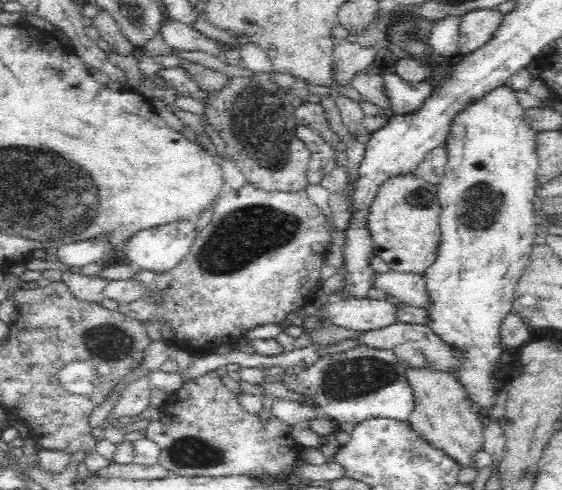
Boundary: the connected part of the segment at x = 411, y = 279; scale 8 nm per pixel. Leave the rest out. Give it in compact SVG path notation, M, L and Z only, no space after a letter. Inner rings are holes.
M387 270L387 272L374 273L369 283L373 289L377 288L383 290L385 294L395 296L400 304L423 309L429 306L425 279L422 275Z

